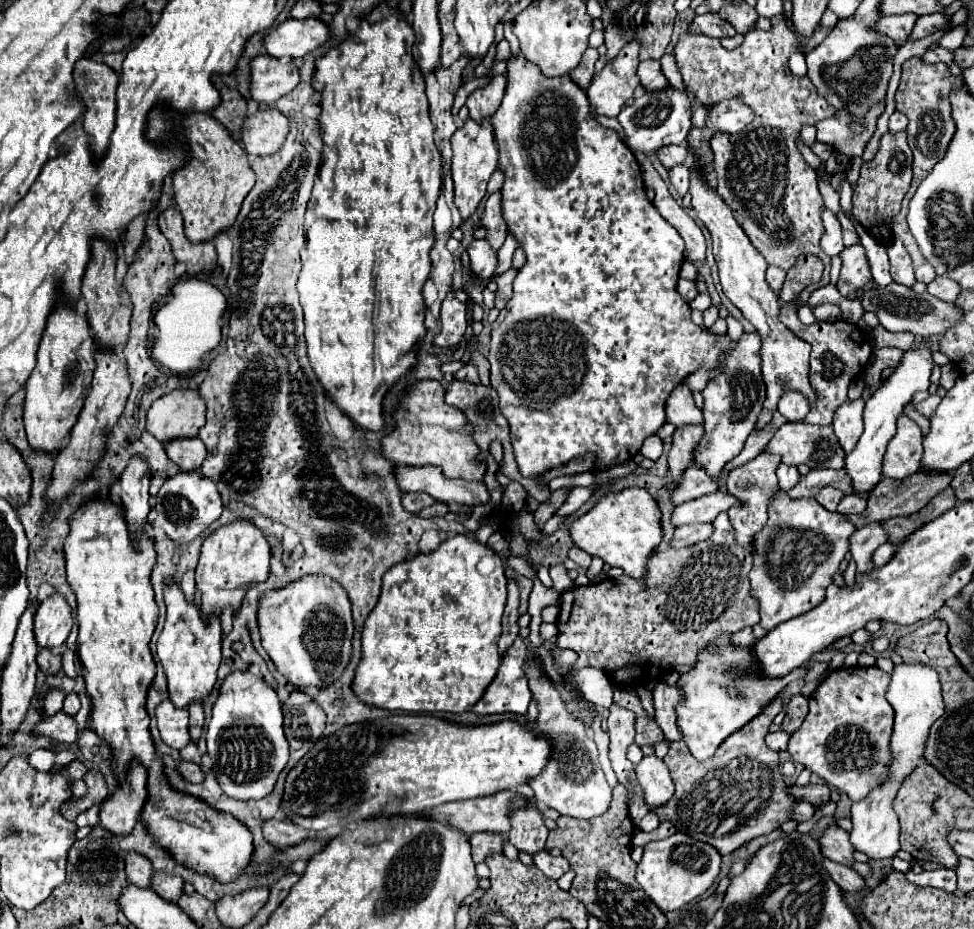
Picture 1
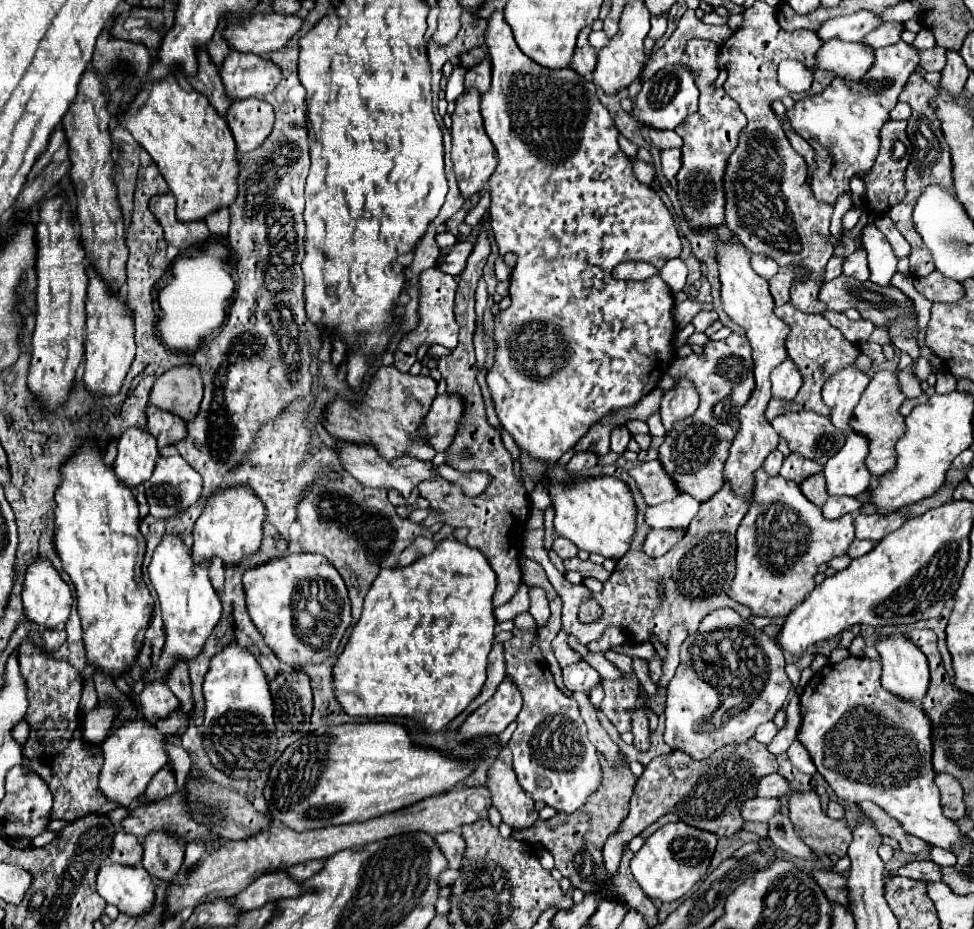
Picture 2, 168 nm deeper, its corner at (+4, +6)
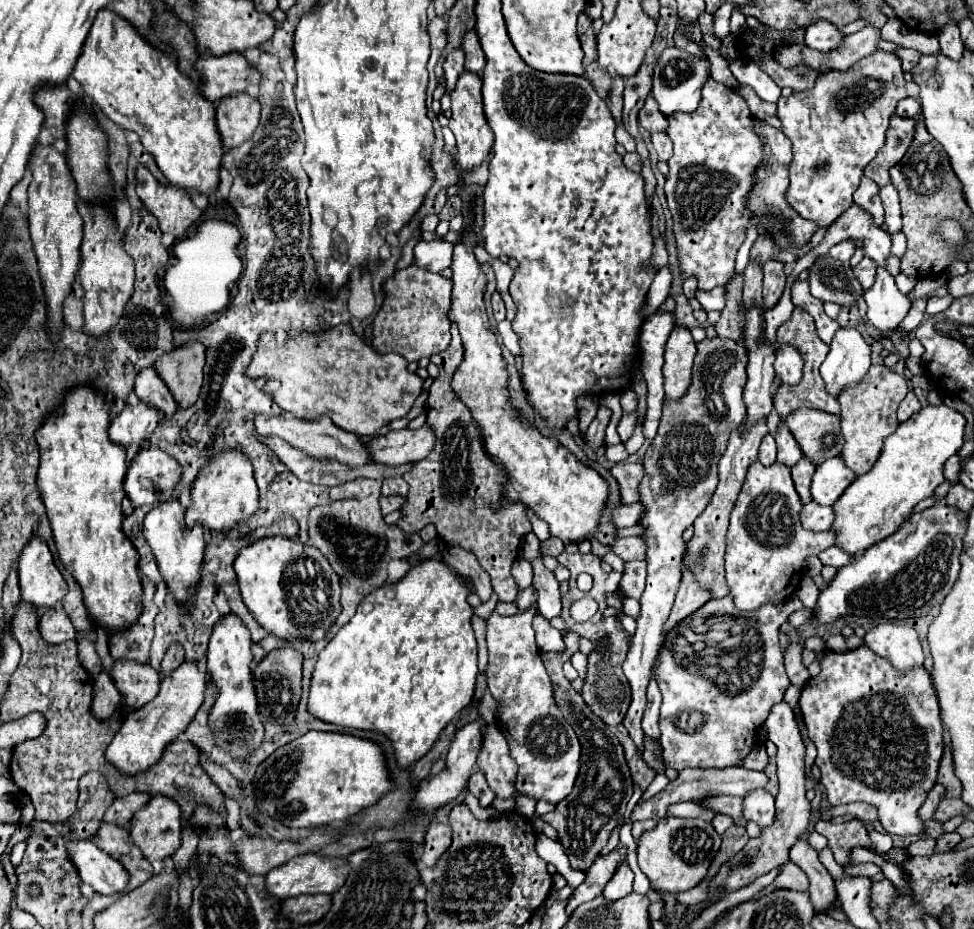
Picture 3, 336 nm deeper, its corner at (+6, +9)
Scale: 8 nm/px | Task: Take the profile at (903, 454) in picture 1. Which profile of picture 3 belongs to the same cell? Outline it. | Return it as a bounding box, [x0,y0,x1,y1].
[840,364,908,476]

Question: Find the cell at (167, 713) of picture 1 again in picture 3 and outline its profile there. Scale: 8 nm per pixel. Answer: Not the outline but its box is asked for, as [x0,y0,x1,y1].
[112,660,160,710]

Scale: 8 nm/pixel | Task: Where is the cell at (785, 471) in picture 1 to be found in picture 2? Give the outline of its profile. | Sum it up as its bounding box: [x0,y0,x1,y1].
[762,449,784,475]

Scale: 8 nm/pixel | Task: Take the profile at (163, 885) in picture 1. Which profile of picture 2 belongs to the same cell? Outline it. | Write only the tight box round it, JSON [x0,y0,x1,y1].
[144,831,184,881]

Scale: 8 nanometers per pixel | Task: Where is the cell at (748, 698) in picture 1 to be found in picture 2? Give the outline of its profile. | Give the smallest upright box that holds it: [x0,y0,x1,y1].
[664,607,790,761]

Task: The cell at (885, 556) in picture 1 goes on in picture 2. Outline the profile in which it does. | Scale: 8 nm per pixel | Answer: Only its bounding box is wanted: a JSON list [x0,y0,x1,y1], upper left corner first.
[846,539,872,559]

